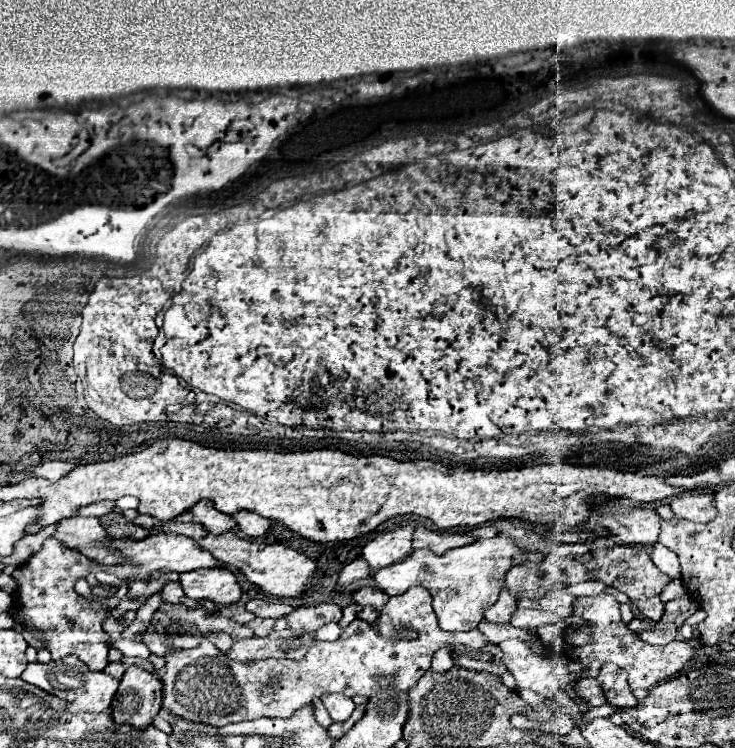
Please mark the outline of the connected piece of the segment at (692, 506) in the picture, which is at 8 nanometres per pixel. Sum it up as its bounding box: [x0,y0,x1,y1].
[671,493,715,523]

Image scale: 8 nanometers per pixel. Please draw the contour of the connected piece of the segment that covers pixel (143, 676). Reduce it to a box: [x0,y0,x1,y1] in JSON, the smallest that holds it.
[111,665,161,729]

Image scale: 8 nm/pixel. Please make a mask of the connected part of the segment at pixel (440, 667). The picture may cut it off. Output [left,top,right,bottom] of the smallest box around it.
[431,646,456,671]

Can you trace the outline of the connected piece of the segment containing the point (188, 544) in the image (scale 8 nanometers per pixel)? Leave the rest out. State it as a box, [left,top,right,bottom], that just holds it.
[105,533,217,581]

